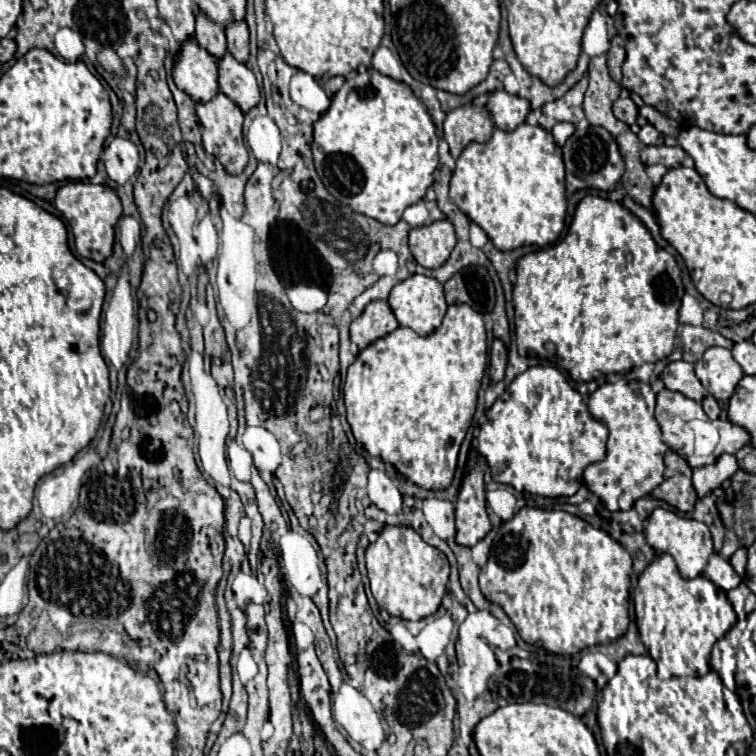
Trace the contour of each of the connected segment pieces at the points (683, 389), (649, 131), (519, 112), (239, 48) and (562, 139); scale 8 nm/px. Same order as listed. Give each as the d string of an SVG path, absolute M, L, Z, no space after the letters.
M672 361L666 365L664 373L662 373L662 383L670 389L670 391L678 391L682 395L686 395L692 401L702 401L704 397L708 397L706 389L702 387L700 379L694 373L694 365L686 363L686 361Z
M646 123L646 125L640 129L638 137L640 137L640 141L642 141L644 145L660 145L660 143L662 143L662 133L660 133L654 125L650 125L650 123Z
M506 91L490 93L484 107L488 107L488 115L492 115L494 125L502 131L516 129L520 123L524 123L530 111L530 103L526 99L518 95L510 95Z
M246 21L228 25L226 37L228 37L228 51L230 51L230 55L236 61L246 63L248 61L248 27L246 27Z
M558 123L558 125L552 129L552 137L556 139L556 145L558 145L558 147L562 147L572 133L574 133L574 125L572 125L572 123Z

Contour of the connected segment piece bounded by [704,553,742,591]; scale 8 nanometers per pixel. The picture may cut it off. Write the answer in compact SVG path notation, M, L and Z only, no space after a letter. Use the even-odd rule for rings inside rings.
M718 553L710 555L704 577L710 579L718 589L724 589L724 591L730 591L742 583L742 577L736 575L732 565L726 559L722 559Z

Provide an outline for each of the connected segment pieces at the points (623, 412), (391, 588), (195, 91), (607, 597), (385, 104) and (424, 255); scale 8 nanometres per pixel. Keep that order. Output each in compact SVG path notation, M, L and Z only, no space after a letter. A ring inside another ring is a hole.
M614 381L614 383L604 383L598 387L590 397L588 397L588 411L592 419L602 421L610 435L608 435L608 453L606 459L600 463L592 463L584 469L584 485L600 499L600 503L608 511L628 511L632 509L634 501L648 495L654 487L658 487L664 477L664 453L668 447L662 443L662 431L654 419L654 405L656 405L656 393L650 389L648 383L642 381Z
M386 525L384 531L378 535L376 543L370 543L370 547L366 549L366 569L368 569L368 579L370 579L370 591L378 607L386 609L392 617L400 617L408 621L418 621L422 617L436 613L448 589L450 565L448 565L446 555L438 551L436 547L428 545L412 527Z
M196 41L184 43L174 59L172 79L196 103L206 103L218 95L218 63Z
M522 507L498 529L490 559L480 571L480 589L490 603L504 609L524 643L556 655L574 655L586 647L614 641L626 633L630 575L632 557L606 531L594 529L590 523L566 511Z
M370 69L366 83L360 83L360 79L348 79L332 97L328 111L314 123L312 155L316 171L330 195L352 207L356 213L368 215L384 225L396 225L404 209L424 199L426 189L434 183L434 171L438 167L438 137L424 103L414 91L406 83L398 83Z
M434 221L430 225L414 227L408 235L410 253L416 263L428 269L442 267L456 245L454 227L450 221Z

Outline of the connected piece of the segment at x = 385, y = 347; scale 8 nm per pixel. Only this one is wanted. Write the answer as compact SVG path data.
M466 303L450 305L440 329L426 337L416 335L408 327L398 327L390 335L378 339L360 351L356 361L348 367L348 377L344 382L346 416L356 443L362 445L372 457L380 457L384 463L390 463L408 481L422 489L438 491L450 487L456 471L458 449L476 411L476 399L488 362L482 315L472 311Z

